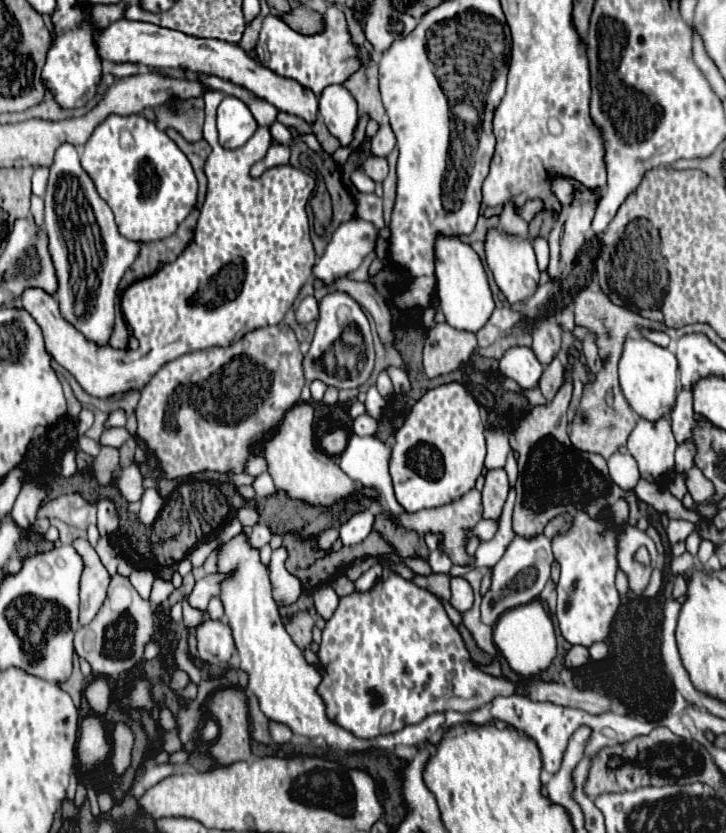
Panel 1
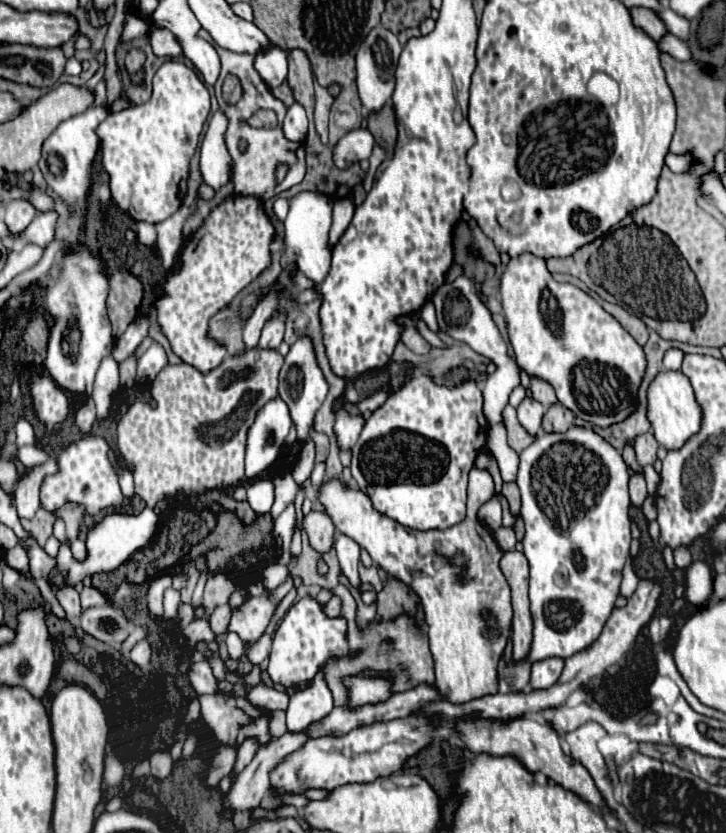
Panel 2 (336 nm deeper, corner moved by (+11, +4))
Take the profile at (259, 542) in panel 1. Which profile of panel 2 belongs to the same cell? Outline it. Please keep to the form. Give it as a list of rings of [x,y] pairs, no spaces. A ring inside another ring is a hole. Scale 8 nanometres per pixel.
[[[93,586],[83,588],[83,590],[79,592],[79,596],[81,596],[81,608],[83,608],[83,610],[87,610],[87,608],[91,608],[91,606],[105,606],[105,604],[107,604],[107,598],[105,598],[97,588],[93,588]]]

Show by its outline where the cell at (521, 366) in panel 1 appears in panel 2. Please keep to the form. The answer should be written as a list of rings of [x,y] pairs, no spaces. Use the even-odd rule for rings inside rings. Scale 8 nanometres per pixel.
[[[525,398],[519,408],[517,408],[517,416],[519,416],[519,422],[521,426],[533,436],[537,438],[541,434],[541,418],[545,414],[545,406],[539,404],[537,400],[533,398]]]

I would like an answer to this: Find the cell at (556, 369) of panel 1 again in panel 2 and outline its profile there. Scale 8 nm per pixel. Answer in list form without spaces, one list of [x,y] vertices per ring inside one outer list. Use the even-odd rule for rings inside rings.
[[[555,404],[547,408],[543,416],[543,432],[567,432],[573,426],[573,412],[563,408],[561,404]]]

